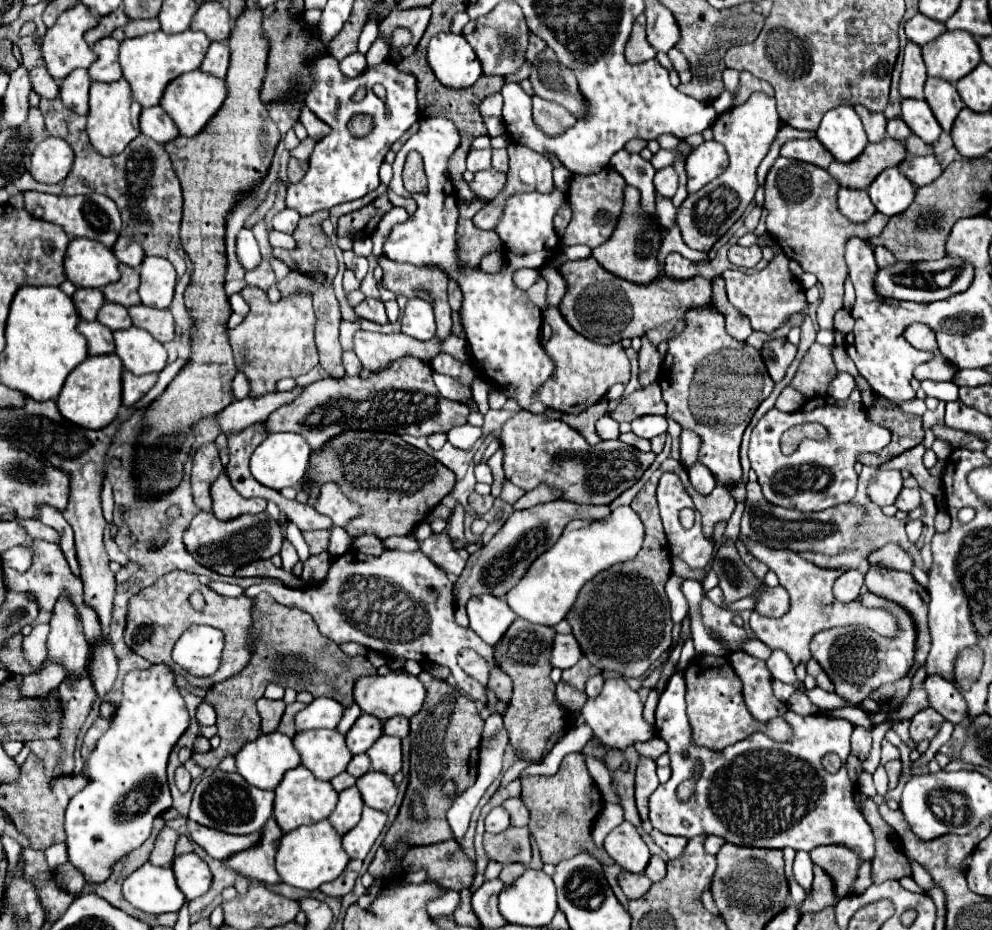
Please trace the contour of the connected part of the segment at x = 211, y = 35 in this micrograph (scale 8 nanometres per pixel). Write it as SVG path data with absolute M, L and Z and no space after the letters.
M207 2L199 8L191 22L193 30L201 30L209 40L227 40L231 34L229 12L221 2Z

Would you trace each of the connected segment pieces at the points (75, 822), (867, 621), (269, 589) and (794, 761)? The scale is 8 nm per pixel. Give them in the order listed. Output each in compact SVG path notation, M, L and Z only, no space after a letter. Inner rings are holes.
M155 664L147 670L131 670L123 678L123 698L111 718L111 726L99 738L97 748L87 758L89 784L71 798L65 814L67 856L69 862L83 874L85 884L103 884L111 876L113 866L147 840L153 830L153 820L173 806L167 786L167 760L173 746L187 728L189 714L185 700L177 690L175 672L171 668L165 664Z
M743 540L747 550L761 560L763 564L767 564L767 568L771 572L777 574L779 584L789 592L791 596L791 608L787 612L787 616L775 619L760 615L753 611L749 626L753 630L753 634L767 644L769 648L779 648L783 652L787 652L787 656L791 658L793 666L801 664L801 662L809 662L811 660L811 652L809 652L809 640L813 638L815 632L819 630L827 630L827 628L837 628L837 626L865 626L871 628L873 632L877 632L883 638L895 638L899 634L899 624L897 618L887 612L885 608L867 608L863 606L859 600L853 602L839 602L833 596L833 582L847 570L847 568L839 568L839 570L829 570L829 568L821 568L815 566L813 562L803 560L797 552L787 550L787 548L769 548L763 542L753 542L753 540Z
M353 548L347 554L333 560L327 578L317 586L311 586L307 590L293 590L293 588L287 588L283 584L263 582L263 584L257 584L257 586L251 586L251 588L245 590L245 594L259 594L259 592L271 594L279 604L283 604L287 608L299 608L299 610L311 614L315 624L319 626L319 632L323 636L335 640L337 644L357 642L357 644L367 646L369 650L383 654L383 656L405 656L405 658L417 660L417 662L423 660L423 662L447 666L451 670L451 674L455 676L457 688L463 690L465 694L469 694L473 700L479 700L487 706L485 686L481 686L475 678L471 678L469 674L465 674L459 668L457 654L463 648L471 648L489 666L497 666L495 650L491 646L483 644L483 640L479 640L479 636L473 630L465 630L465 628L457 626L453 584L449 582L445 572L441 572L423 552L407 554L407 552L401 552L401 550L387 550L387 552L383 552L383 556L373 558L373 556L363 556L359 550Z
M741 650L733 652L731 660L733 670L743 682L743 696L749 712L753 718L759 722L771 720L775 716L781 716L791 728L793 728L793 738L787 742L775 742L763 732L755 732L743 742L737 742L733 746L727 746L721 752L707 750L703 746L695 746L691 740L691 726L685 714L685 680L681 672L675 672L665 688L665 692L659 698L659 706L655 712L657 718L657 728L659 736L665 738L669 746L669 756L671 756L671 778L669 782L661 784L649 798L649 820L655 830L671 836L685 836L693 838L699 832L703 834L715 834L725 838L727 842L741 844L741 846L757 846L757 848L795 848L795 850L813 850L817 846L827 846L827 844L839 844L849 850L853 850L863 862L871 862L875 854L875 838L871 832L871 826L863 818L861 810L855 804L855 782L851 782L847 774L847 756L851 752L851 732L853 724L843 718L825 718L821 714L817 716L799 716L791 712L783 702L779 702L771 690L771 672L767 670L763 660L757 660ZM827 752L835 752L841 756L843 766L837 774L829 774L823 766L821 760ZM697 760L703 762L703 774L697 780L695 794L689 800L679 800L677 798L677 786L691 778L691 764Z

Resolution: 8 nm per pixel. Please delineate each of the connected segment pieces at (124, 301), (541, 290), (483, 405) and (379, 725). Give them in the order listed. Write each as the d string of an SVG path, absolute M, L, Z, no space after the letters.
M119 264L119 270L121 270L121 280L103 288L103 294L109 302L115 302L115 304L121 304L125 308L131 308L131 306L139 306L141 304L141 298L137 294L137 288L139 288L139 272L131 266L125 266L125 264Z
M543 276L537 280L537 284L533 284L527 294L531 296L531 302L537 304L541 310L547 310L547 282L543 280Z
M475 378L471 388L473 399L476 401L479 411L485 415L490 410L488 405L488 383L482 378Z
M361 714L353 728L347 732L347 746L353 754L367 752L383 734L383 722L377 716Z

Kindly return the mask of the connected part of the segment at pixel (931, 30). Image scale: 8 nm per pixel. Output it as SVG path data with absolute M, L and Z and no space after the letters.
M915 14L907 24L905 24L905 34L911 42L923 46L935 38L939 38L945 32L945 24L943 22L935 22L923 14Z

